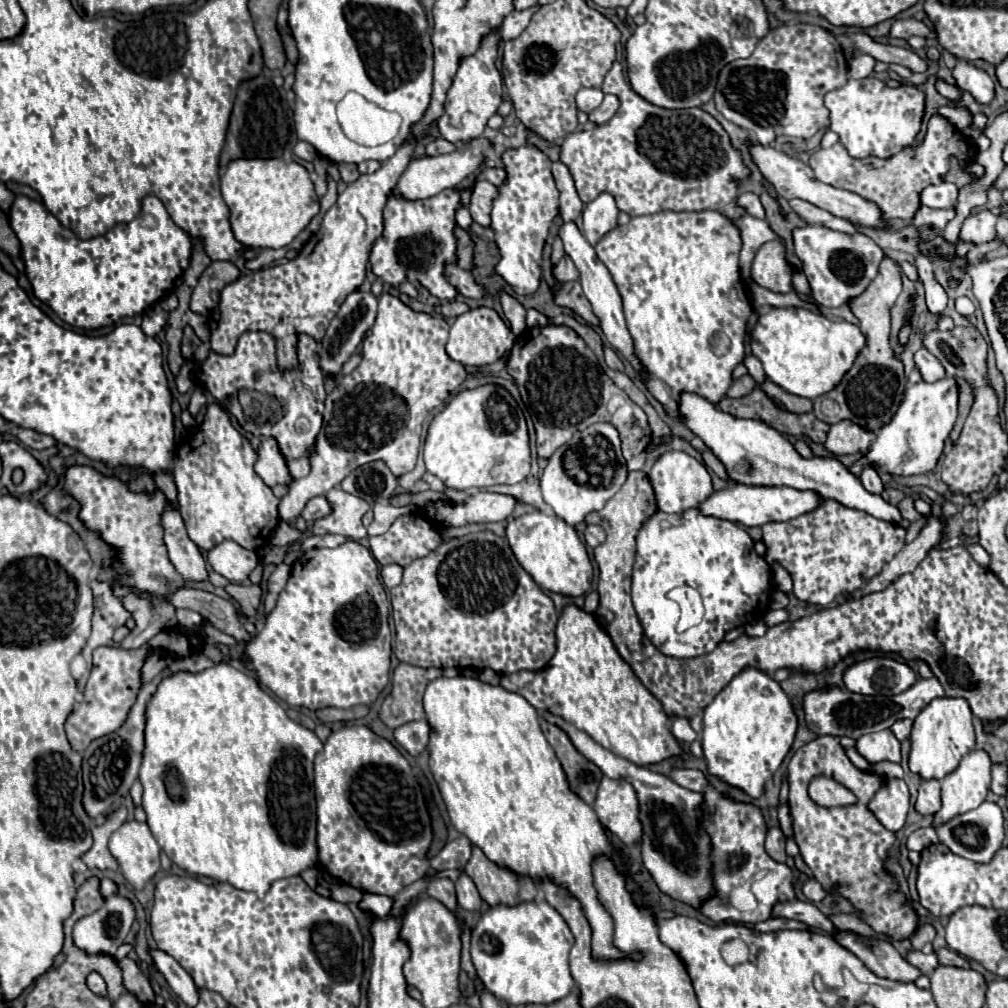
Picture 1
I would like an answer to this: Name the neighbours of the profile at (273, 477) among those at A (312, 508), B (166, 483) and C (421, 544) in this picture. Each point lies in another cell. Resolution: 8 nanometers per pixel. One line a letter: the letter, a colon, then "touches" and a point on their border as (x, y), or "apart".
A: apart
B: apart
C: apart

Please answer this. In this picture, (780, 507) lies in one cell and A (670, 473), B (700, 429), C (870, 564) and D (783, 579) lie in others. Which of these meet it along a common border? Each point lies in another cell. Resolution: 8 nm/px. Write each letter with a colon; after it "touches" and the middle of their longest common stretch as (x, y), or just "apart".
A: touches (705, 499)
B: touches (780, 486)
C: touches (793, 517)
D: apart

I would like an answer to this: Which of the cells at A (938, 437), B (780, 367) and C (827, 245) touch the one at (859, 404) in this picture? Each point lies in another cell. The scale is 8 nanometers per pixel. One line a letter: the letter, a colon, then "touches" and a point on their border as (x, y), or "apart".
A: touches (896, 408)
B: touches (854, 360)
C: touches (869, 283)

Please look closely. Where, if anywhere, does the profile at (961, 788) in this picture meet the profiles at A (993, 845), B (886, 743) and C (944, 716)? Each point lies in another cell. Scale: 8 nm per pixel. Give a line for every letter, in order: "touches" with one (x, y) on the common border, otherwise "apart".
A: touches (960, 814)
B: apart
C: touches (957, 765)

